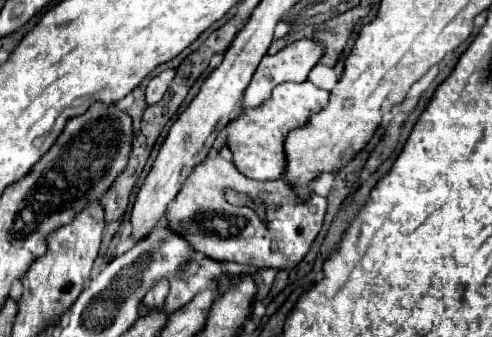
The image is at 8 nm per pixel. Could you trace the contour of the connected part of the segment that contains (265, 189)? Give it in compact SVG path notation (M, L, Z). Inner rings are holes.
M207 157L201 165L197 165L193 169L193 173L187 177L187 181L183 183L179 195L173 199L173 203L169 203L167 207L167 223L171 225L173 231L181 233L187 241L191 241L191 245L195 245L195 249L203 255L209 255L217 261L235 261L241 265L249 265L249 267L271 267L271 269L287 269L297 265L305 253L309 251L311 243L315 241L317 233L321 231L323 225L323 217L327 211L327 199L321 195L311 195L309 199L301 201L295 193L293 187L285 179L277 179L277 181L255 181L249 177L243 177L239 173L239 169L235 169L235 165L223 157ZM231 189L235 193L245 193L247 197L251 197L251 201L255 201L257 205L265 207L265 219L259 217L259 213L251 207L235 207L225 199L225 191Z

